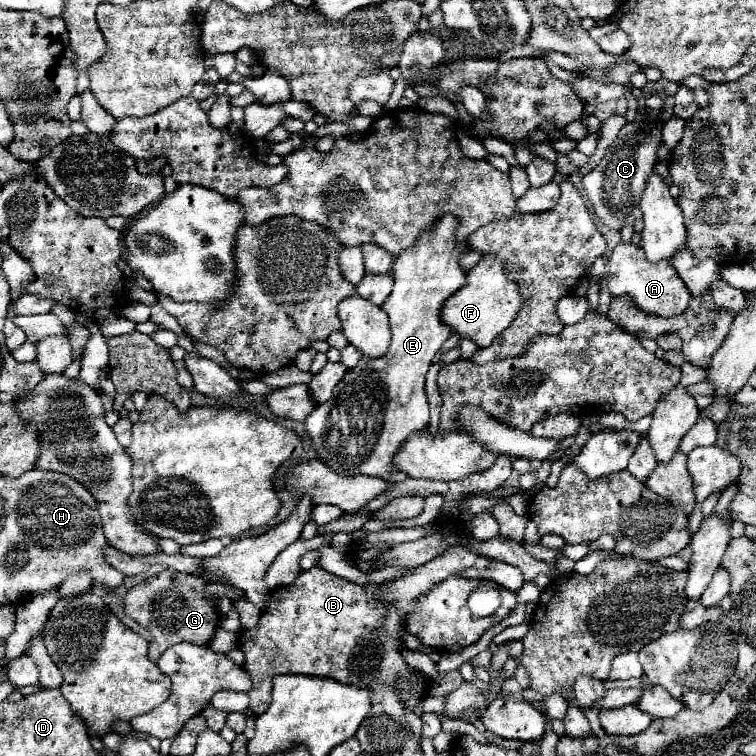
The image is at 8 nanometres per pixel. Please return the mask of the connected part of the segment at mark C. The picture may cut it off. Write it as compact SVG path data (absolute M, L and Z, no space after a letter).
M664 79L664 103L658 109L658 115L656 115L658 119L652 119L652 83L646 83L642 87L642 95L638 97L638 117L634 119L634 123L626 123L620 129L618 139L608 147L600 165L582 177L584 193L594 207L594 213L598 215L598 219L604 225L608 225L614 231L618 231L626 223L634 223L638 217L642 217L638 201L642 197L648 173L652 173L652 169L658 161L656 159L656 147L662 141L660 137L662 137L664 121L670 119L672 114L674 115L672 106L674 108L675 96L672 97L668 91L668 87L672 87L672 85L674 83L668 83Z

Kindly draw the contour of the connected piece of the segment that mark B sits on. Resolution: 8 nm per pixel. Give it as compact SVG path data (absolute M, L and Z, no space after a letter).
M452 547L448 553L416 567L412 573L384 583L380 589L390 607L380 605L374 585L368 585L364 591L364 587L320 567L302 571L294 583L274 589L258 625L238 633L238 649L246 653L244 671L252 679L252 687L248 689L250 711L262 715L268 709L272 677L280 673L332 677L356 687L372 687L378 681L398 687L398 677L406 675L408 679L412 671L398 653L404 617L412 611L412 601L416 597L450 575L490 579L508 591L518 591L524 585L524 577L514 565L474 555L464 547Z

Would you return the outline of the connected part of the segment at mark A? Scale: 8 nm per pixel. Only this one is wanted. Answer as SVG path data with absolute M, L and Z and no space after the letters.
M620 241L608 261L608 289L616 295L630 295L634 297L634 303L642 307L644 311L654 311L662 317L674 317L678 313L684 313L690 301L690 291L686 289L684 281L680 281L676 269L670 265L670 261L652 263L646 259L644 249L636 247L632 243Z

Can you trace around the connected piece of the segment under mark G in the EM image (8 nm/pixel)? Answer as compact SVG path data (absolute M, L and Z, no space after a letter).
M164 569L162 573L134 585L124 597L124 611L128 617L138 621L142 627L150 629L152 643L148 657L158 661L158 657L178 643L208 645L220 623L220 613L216 597L206 597L206 581L196 575L186 575L174 569Z

